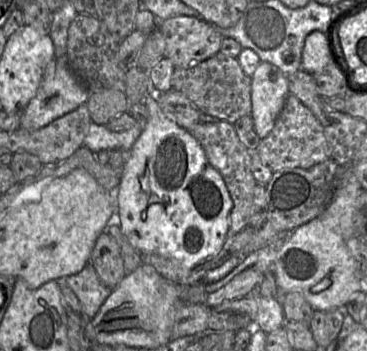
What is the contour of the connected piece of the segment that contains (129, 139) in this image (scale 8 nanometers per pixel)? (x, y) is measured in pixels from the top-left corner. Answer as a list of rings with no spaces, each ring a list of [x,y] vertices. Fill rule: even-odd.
[[[92,122],[83,140],[83,146],[96,153],[103,149],[129,151],[140,136],[142,129],[143,125],[137,124],[129,130],[114,132],[105,125]]]

